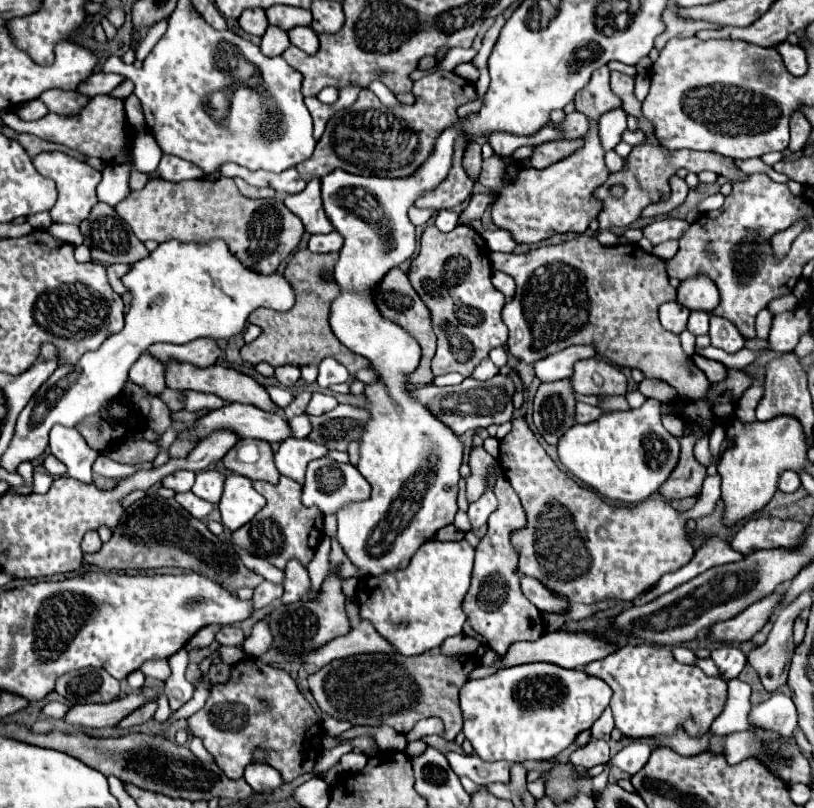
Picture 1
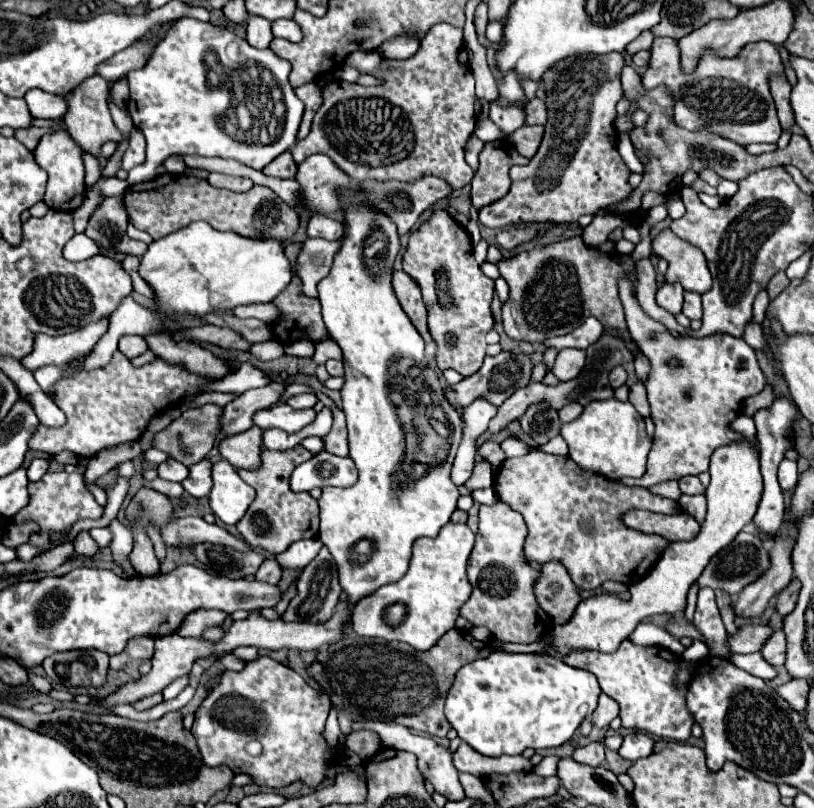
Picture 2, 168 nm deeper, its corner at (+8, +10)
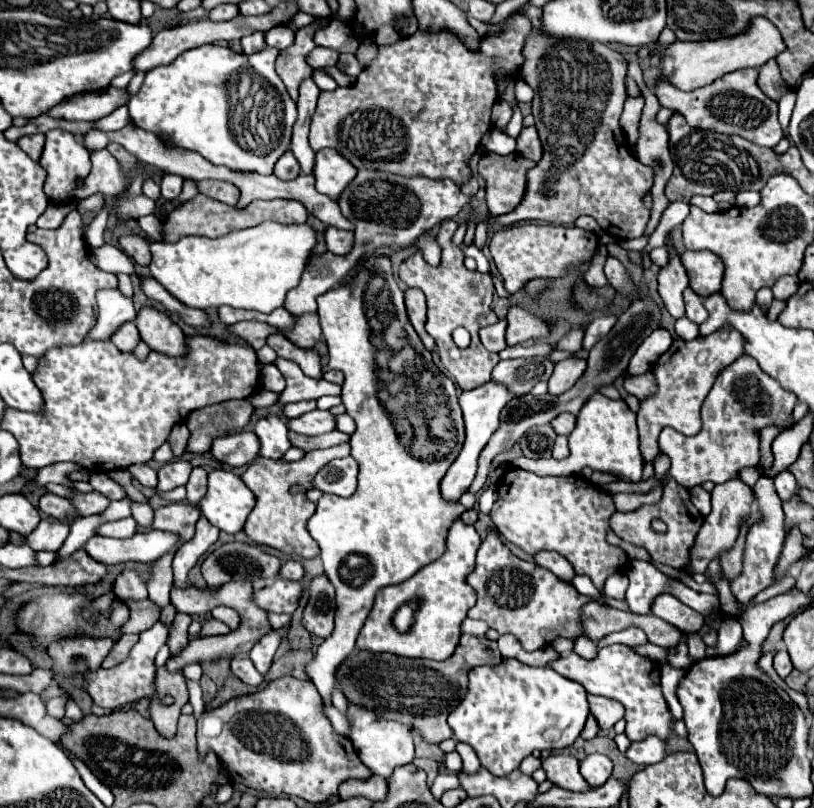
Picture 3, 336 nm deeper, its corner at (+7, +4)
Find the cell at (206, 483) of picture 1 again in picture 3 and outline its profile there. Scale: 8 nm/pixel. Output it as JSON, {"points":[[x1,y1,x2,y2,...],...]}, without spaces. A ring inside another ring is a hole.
{"points":[[200,466,192,470,190,480,188,480,188,484,186,484,186,490,188,490,188,502,198,504,198,502,206,496,206,490,208,490,206,476,208,476,208,472,206,472,204,468,200,468]]}

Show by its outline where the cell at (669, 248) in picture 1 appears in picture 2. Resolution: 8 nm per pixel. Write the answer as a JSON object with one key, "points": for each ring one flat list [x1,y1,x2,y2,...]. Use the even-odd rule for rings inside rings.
{"points":[[663,230,653,240,653,250,669,262,665,272,667,282,679,282,685,290,699,294,711,288,711,272,705,254,693,244,677,238,671,230]]}

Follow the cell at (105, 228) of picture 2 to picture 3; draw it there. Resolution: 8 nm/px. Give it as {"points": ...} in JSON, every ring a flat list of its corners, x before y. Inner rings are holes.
{"points":[[122,236,118,238,120,248,140,266,148,266,150,264,150,246,138,238,138,236]]}

